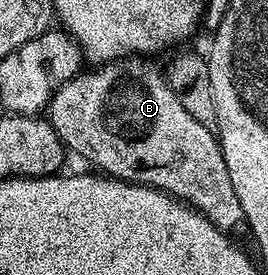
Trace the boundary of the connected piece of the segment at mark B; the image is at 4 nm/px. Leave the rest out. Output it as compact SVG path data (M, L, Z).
M129 57L127 59L115 59L109 63L102 63L93 66L91 69L81 70L70 81L66 81L54 93L54 97L48 102L46 108L46 118L52 127L58 133L58 137L63 141L65 148L69 152L72 151L76 155L81 155L88 163L93 163L97 172L103 173L113 179L125 179L128 183L139 183L141 187L156 187L166 194L174 196L201 211L207 219L210 220L218 230L224 232L225 235L236 241L244 241L240 239L248 239L250 232L248 222L246 221L246 213L242 210L242 205L238 202L238 193L234 193L234 185L230 182L230 169L226 169L226 161L224 154L220 148L220 141L217 132L211 127L202 125L202 121L198 121L195 117L190 117L190 113L186 113L186 109L182 109L182 101L178 101L178 97L174 93L174 89L170 89L165 72L160 71L144 57Z

